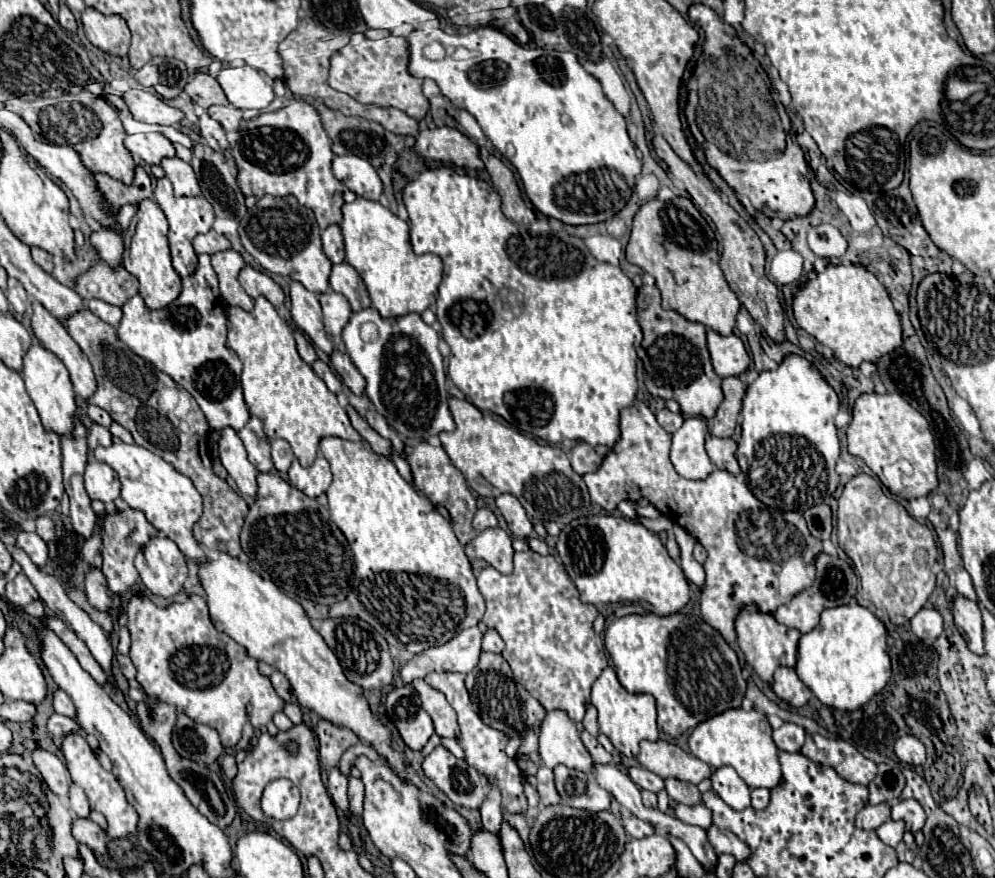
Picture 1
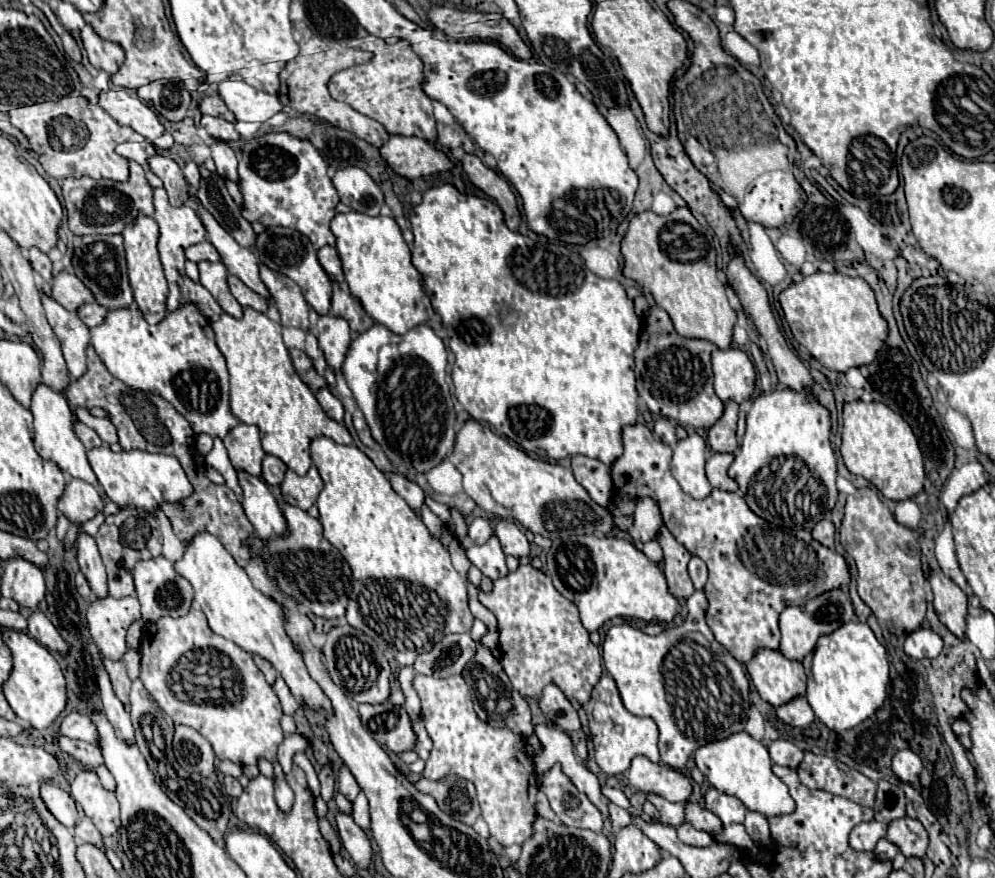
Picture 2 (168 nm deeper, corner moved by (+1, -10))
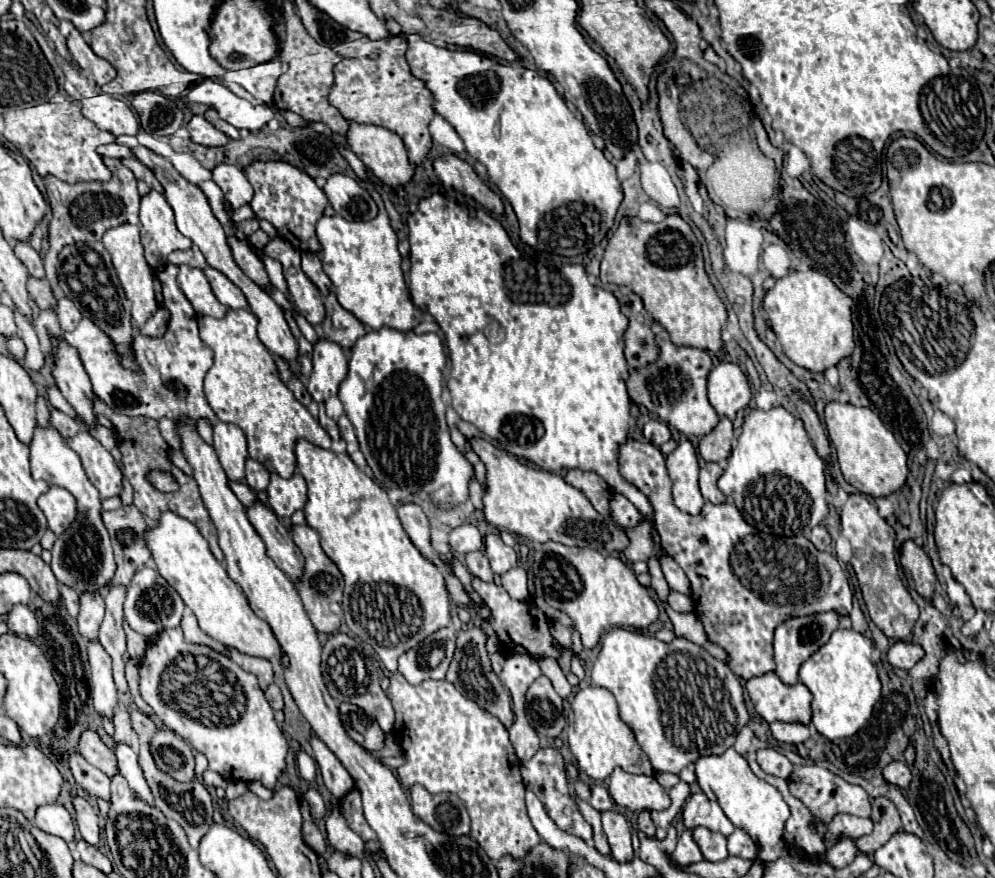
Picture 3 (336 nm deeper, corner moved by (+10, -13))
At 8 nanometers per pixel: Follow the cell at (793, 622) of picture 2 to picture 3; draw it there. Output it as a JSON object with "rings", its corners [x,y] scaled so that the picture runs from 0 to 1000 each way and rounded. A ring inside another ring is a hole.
{"rings":[[[824,697],[816,702],[802,702],[788,706],[778,720],[778,752],[780,752],[780,768],[786,777],[798,779],[802,774],[804,756],[814,749],[824,736],[828,736],[836,720],[842,715],[842,699],[840,697]]]}

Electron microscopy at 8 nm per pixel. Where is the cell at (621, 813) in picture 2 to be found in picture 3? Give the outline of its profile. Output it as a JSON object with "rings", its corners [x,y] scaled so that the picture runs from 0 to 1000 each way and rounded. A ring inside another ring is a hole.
{"rings":[[[595,895],[593,916],[595,916],[601,925],[613,925],[613,923],[617,923],[617,911],[611,907],[611,900],[609,900],[607,895]]]}

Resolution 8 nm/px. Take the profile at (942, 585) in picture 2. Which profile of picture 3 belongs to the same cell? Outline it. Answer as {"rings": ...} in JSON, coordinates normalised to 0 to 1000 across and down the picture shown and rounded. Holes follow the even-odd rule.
{"rings":[[[911,617],[905,629],[905,642],[913,663],[919,665],[919,672],[929,679],[929,683],[937,686],[943,661],[933,631],[921,617]]]}

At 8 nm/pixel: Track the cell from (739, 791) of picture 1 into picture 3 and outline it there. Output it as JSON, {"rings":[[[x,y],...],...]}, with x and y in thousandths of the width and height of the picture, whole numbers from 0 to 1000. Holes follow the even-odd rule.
{"rings":[[[708,902],[695,904],[687,920],[685,920],[685,929],[687,929],[687,938],[691,943],[699,943],[699,941],[710,941],[716,948],[724,948],[728,952],[734,952],[738,948],[738,938],[732,934],[732,929],[726,925],[726,920],[712,911],[712,907],[708,907]]]}

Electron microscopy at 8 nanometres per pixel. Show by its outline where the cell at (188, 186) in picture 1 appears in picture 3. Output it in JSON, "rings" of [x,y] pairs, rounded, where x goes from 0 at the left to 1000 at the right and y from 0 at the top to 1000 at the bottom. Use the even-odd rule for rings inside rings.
{"rings":[[[129,180],[129,182],[123,182],[123,187],[125,187],[125,189],[129,189],[129,191],[135,196],[135,200],[137,200],[139,205],[145,205],[153,216],[157,216],[157,219],[165,221],[165,214],[163,214],[163,210],[157,205],[155,196],[153,196],[149,189],[141,187],[141,182],[137,182],[137,180]]]}

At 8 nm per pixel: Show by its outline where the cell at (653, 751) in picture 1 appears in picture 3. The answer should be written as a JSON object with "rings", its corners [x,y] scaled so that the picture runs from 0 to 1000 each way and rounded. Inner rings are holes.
{"rings":[[[619,875],[613,884],[611,902],[619,916],[643,925],[643,923],[669,923],[673,918],[671,902],[661,893],[657,884],[639,884]]]}

